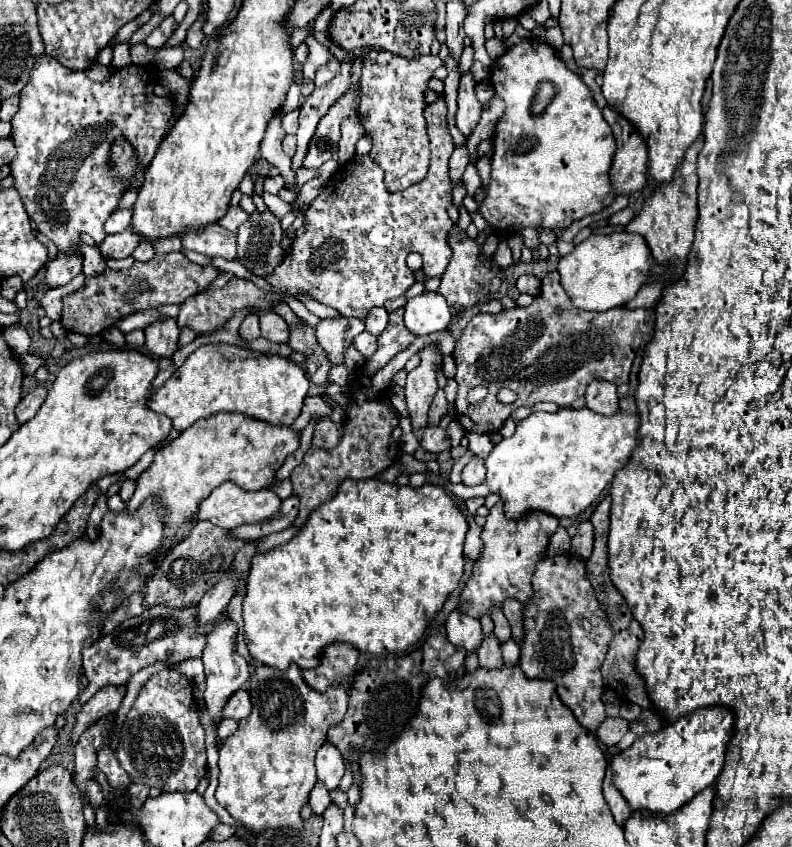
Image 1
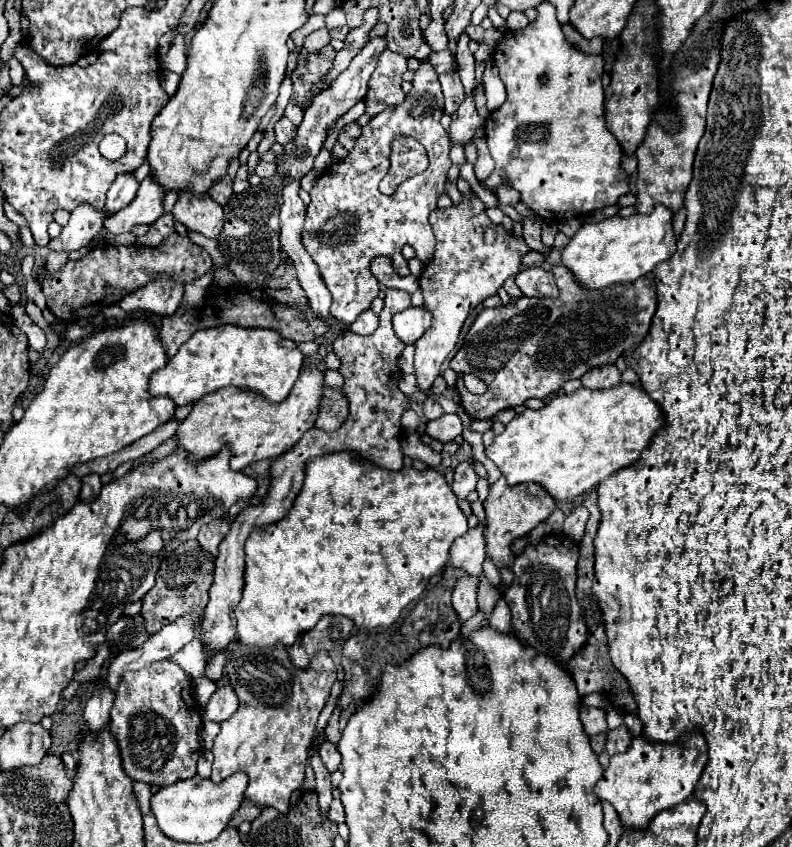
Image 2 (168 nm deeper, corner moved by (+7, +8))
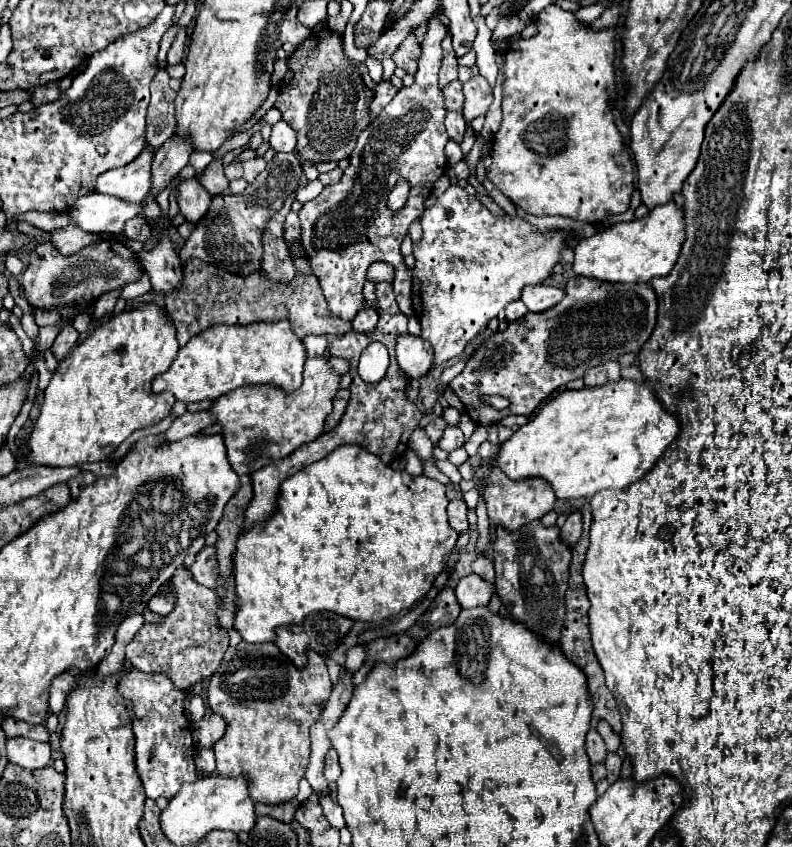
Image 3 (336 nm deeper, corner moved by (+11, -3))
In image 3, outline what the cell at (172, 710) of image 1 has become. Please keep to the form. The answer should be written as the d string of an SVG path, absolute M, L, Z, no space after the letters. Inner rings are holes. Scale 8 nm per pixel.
M132 666L120 678L118 692L132 704L136 770L144 784L146 796L152 800L160 796L170 800L182 784L198 778L198 770L194 766L192 728L184 714L184 700L188 694L178 690L166 674L146 674Z

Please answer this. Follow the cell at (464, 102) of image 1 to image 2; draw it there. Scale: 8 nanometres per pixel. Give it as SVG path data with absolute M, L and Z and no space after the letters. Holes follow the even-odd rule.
M462 33L458 37L458 49L454 55L458 61L458 67L460 67L458 73L460 73L460 79L464 83L466 93L470 93L476 85L476 81L474 81L474 57L472 57L472 51L468 49L468 41L470 41L470 37L466 33Z

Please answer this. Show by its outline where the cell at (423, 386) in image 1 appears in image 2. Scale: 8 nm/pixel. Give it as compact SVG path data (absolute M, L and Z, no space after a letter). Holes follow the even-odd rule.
M472 193L470 197L462 197L460 203L452 203L446 209L434 209L430 213L430 225L432 225L432 231L436 237L436 249L434 249L432 259L424 265L424 271L418 279L418 283L424 293L424 309L432 313L432 325L414 343L416 345L414 367L416 367L418 385L422 389L430 389L432 381L440 375L444 359L450 355L450 351L454 351L454 347L458 343L458 335L460 335L460 329L462 329L466 317L484 299L488 299L490 295L496 295L508 277L514 277L516 273L520 273L522 257L530 251L530 247L524 243L524 239L514 237L514 233L508 231L504 225L496 225L488 219L486 205L480 201L480 197L476 193Z

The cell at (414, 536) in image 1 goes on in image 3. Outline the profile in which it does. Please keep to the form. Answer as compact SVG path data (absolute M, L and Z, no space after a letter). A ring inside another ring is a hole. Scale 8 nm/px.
M344 444L344 448L336 448L336 452L330 452L324 460L318 460L316 464L310 464L308 468L296 472L288 480L284 480L284 496L280 496L280 512L268 520L268 524L258 524L252 530L244 532L238 538L236 552L234 552L234 570L236 570L236 618L234 628L242 636L244 642L250 644L264 644L276 640L276 628L278 626L298 626L310 616L312 612L334 612L340 616L346 616L350 620L360 622L374 622L380 624L384 620L394 618L406 608L412 608L432 586L436 576L442 572L456 540L458 532L450 528L448 514L446 514L448 498L446 498L446 486L428 478L428 476L410 476L406 470L398 472L390 466L382 464L378 456L372 456L370 452L364 452L362 448L356 448L352 444Z

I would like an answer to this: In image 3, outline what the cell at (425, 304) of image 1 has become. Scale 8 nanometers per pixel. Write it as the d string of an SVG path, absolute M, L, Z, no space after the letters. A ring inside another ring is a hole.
M402 334L396 338L396 358L400 368L410 378L422 378L432 368L430 344L414 334Z

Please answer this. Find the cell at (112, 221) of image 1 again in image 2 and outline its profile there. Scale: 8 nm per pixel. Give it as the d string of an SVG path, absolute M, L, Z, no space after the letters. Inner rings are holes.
M120 173L120 177L116 177L116 181L112 183L112 187L108 189L108 199L106 199L106 209L116 213L122 207L126 207L138 191L138 181L134 177L134 173Z

